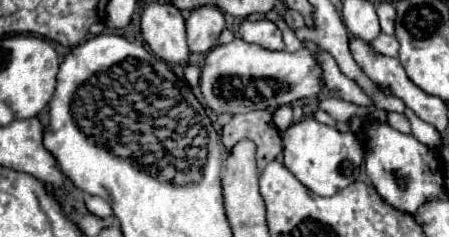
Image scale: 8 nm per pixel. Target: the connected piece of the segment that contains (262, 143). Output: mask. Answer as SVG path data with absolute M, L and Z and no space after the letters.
M257 110L249 114L237 114L227 126L223 126L223 144L229 152L237 140L253 140L257 144L257 168L277 160L283 154L281 130L273 122L273 112Z

